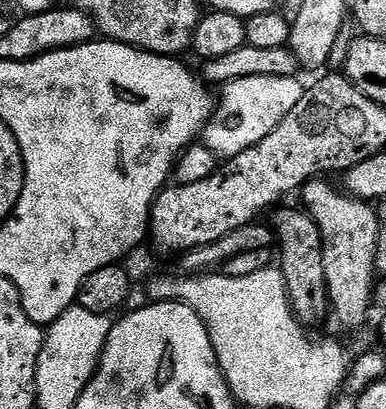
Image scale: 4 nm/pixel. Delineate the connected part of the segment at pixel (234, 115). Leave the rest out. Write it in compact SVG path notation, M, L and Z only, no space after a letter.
M246 77L223 84L221 91L224 92L218 95L212 118L202 132L202 141L224 161L250 149L250 145L258 145L302 101L306 87L300 81L296 77Z

